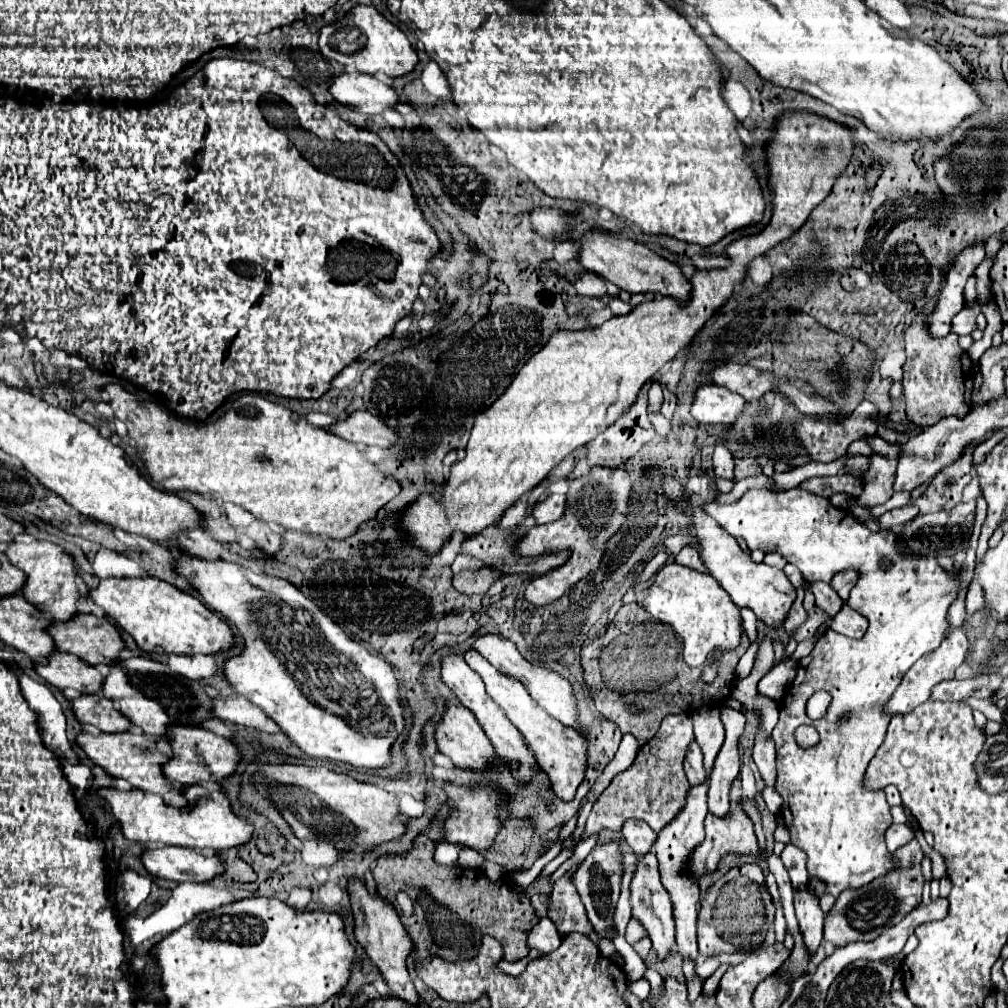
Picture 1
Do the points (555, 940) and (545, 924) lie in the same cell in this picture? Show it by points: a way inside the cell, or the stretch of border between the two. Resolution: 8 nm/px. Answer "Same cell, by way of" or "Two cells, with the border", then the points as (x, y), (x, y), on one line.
Same cell, by way of (551, 932)

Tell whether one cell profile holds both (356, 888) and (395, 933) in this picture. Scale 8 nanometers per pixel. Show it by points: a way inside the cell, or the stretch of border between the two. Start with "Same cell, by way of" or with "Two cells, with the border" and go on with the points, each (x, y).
Same cell, by way of (379, 911)

